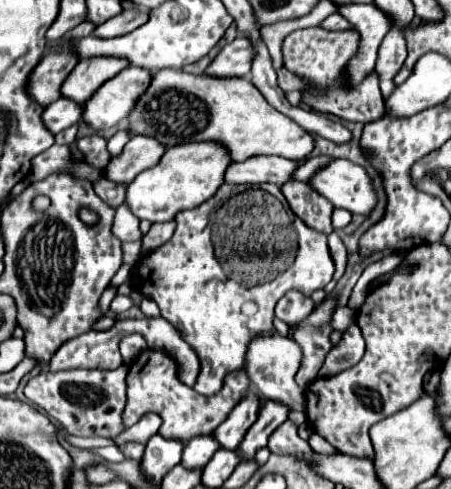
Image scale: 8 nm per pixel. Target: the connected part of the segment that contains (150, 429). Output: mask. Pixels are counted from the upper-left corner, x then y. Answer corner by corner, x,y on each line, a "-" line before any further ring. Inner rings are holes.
147,413
147,415
143,415
143,419
139,423
125,429
113,441
115,441
115,445
123,445
123,443
131,443
131,441
145,445
147,439
159,431
159,425
161,425
161,419
155,413

